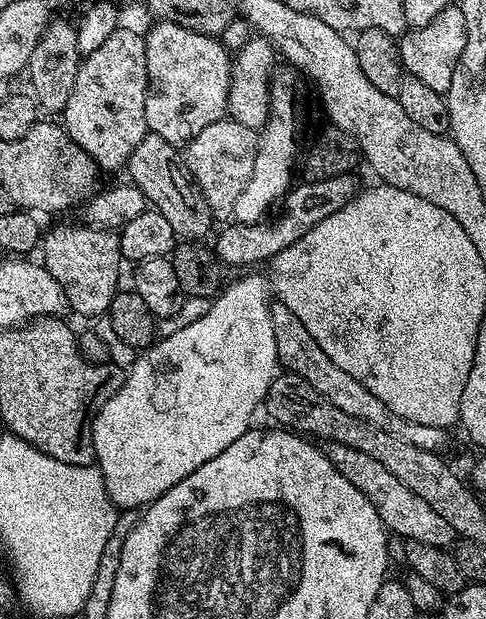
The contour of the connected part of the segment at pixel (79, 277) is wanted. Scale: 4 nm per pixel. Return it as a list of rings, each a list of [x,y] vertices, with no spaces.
[[[57,224],[50,232],[48,229],[39,245],[39,253],[41,252],[42,256],[40,259],[51,274],[51,278],[59,282],[66,305],[70,309],[73,307],[81,316],[104,317],[108,313],[113,297],[119,292],[117,283],[121,280],[121,264],[123,265],[121,238],[116,231],[107,228],[80,227],[76,228],[73,224]]]

